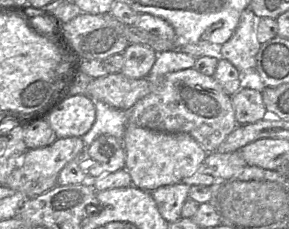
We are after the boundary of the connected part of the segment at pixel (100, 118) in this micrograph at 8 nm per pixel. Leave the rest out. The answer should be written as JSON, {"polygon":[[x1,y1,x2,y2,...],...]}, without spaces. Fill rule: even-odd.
{"polygon":[[95,101,95,108,95,122,90,130,81,137,86,148,101,135,111,135,123,140,128,125,129,110,116,109,102,101]]}

